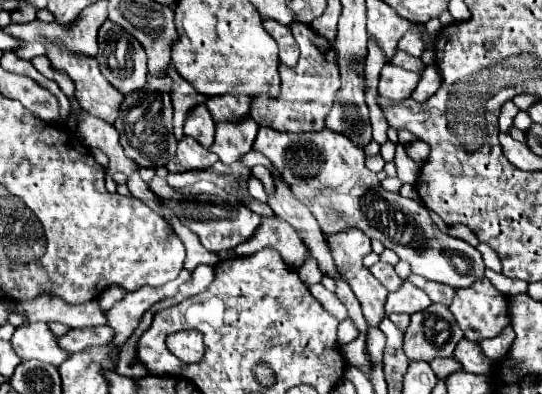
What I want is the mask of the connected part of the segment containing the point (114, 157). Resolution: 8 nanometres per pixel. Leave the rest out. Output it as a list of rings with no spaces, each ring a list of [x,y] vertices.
[[[83,111],[83,117],[77,125],[77,133],[89,149],[97,147],[109,157],[107,171],[111,171],[111,173],[121,171],[127,177],[131,177],[131,173],[135,171],[137,165],[135,165],[135,161],[129,161],[125,157],[123,145],[119,143],[119,133],[113,129],[111,123],[103,121],[103,119],[97,119],[97,117]]]

